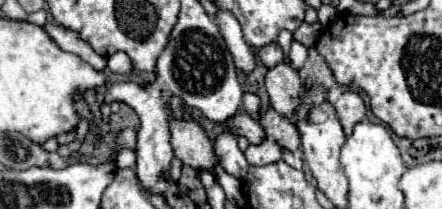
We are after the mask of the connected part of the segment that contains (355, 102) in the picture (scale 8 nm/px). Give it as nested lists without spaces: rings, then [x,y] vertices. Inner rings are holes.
[[[346,91],[342,93],[342,97],[334,103],[334,109],[336,109],[336,115],[344,127],[344,133],[346,137],[352,135],[352,129],[356,123],[364,121],[366,119],[366,107],[364,107],[364,101],[358,93],[354,91]]]

